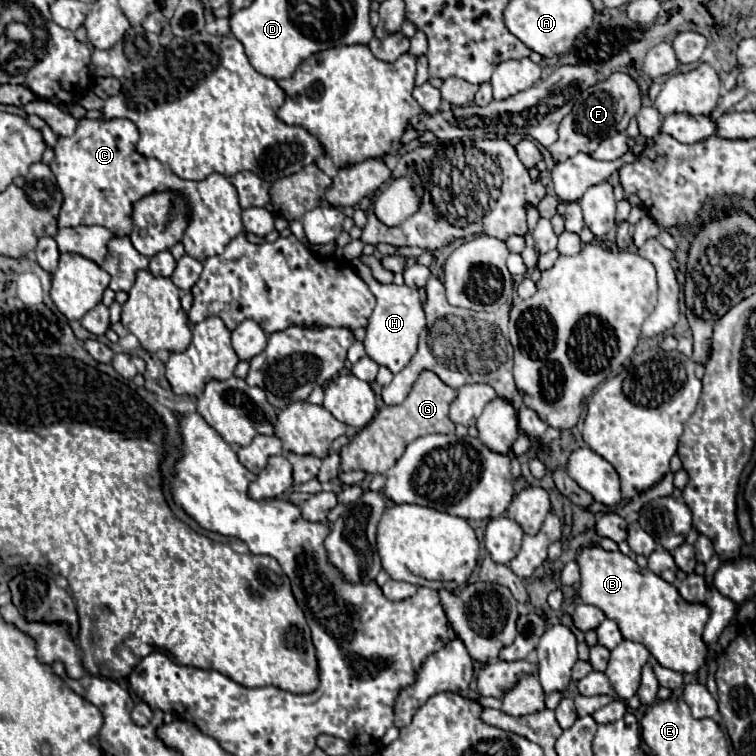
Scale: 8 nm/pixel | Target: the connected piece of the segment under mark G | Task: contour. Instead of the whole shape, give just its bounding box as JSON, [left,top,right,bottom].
[340,370,456,474]

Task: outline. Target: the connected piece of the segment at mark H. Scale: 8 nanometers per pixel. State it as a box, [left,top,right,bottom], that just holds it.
[351,258,426,374]

